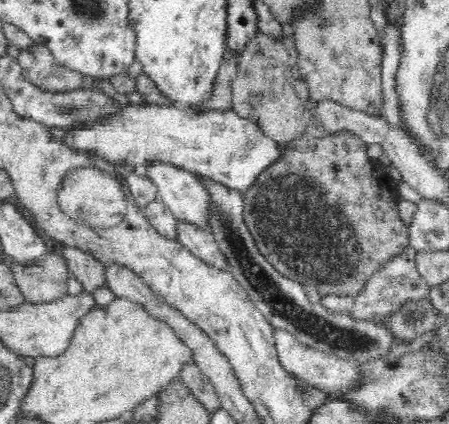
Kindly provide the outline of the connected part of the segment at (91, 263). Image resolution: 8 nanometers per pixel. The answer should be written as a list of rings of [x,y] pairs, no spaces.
[[[63,243],[61,256],[66,260],[69,274],[82,284],[87,293],[93,294],[97,286],[105,283],[103,263],[92,254],[83,252],[76,246]]]

